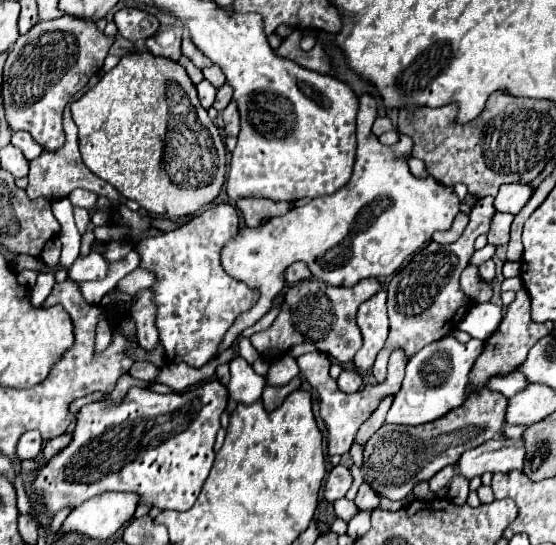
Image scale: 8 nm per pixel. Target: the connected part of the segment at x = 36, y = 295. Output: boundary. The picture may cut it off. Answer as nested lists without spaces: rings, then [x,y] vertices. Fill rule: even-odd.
[[[39,273],[35,285],[31,288],[30,302],[33,307],[40,307],[51,293],[56,283],[53,273]]]

